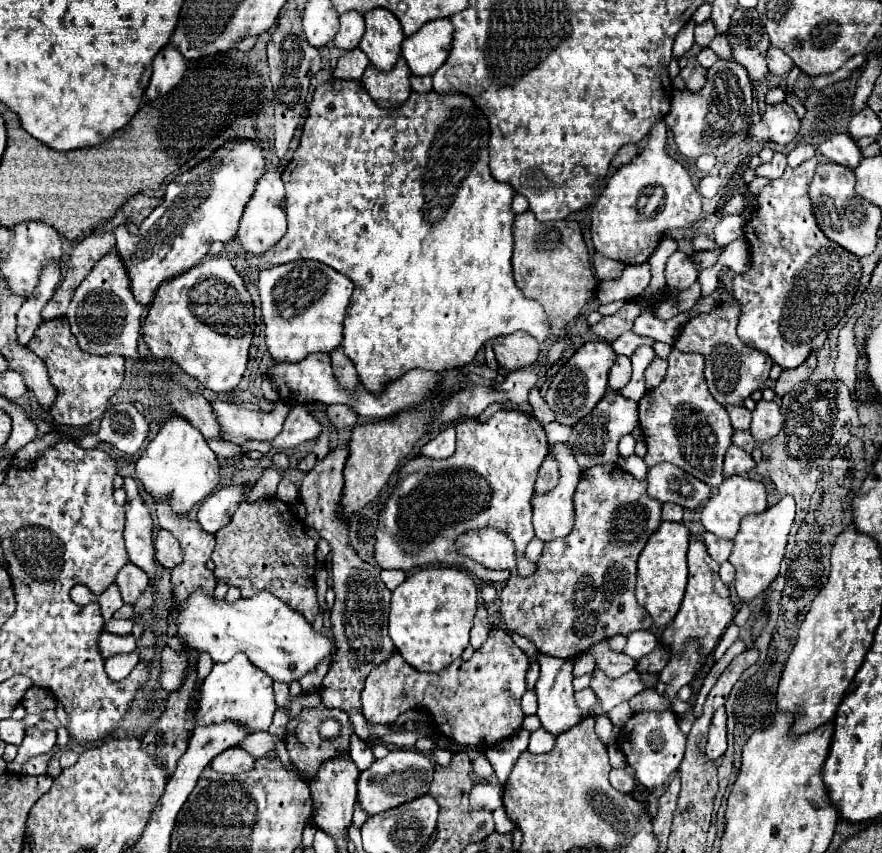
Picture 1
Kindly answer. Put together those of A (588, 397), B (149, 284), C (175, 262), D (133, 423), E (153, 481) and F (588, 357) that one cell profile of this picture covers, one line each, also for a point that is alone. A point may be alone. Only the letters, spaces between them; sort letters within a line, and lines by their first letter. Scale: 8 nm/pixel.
A F
B C
D
E

